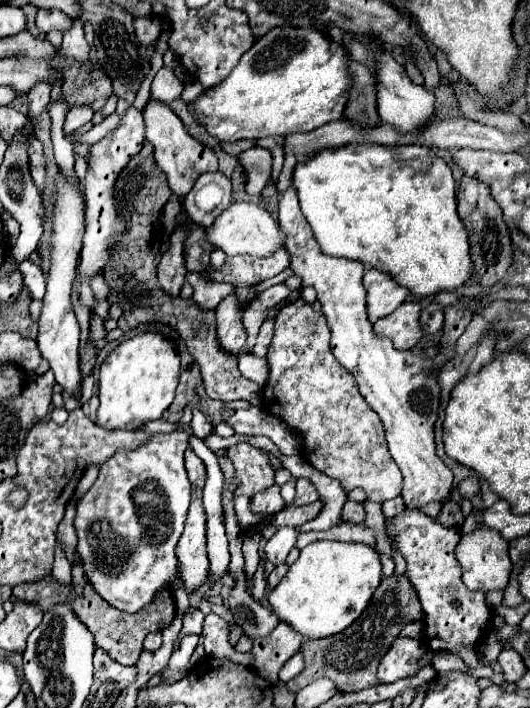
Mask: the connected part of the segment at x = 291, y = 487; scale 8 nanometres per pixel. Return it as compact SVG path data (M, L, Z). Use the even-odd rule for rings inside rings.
M291 477L291 479L281 487L281 496L287 506L291 506L291 502L294 500L296 481L297 479L295 477Z

